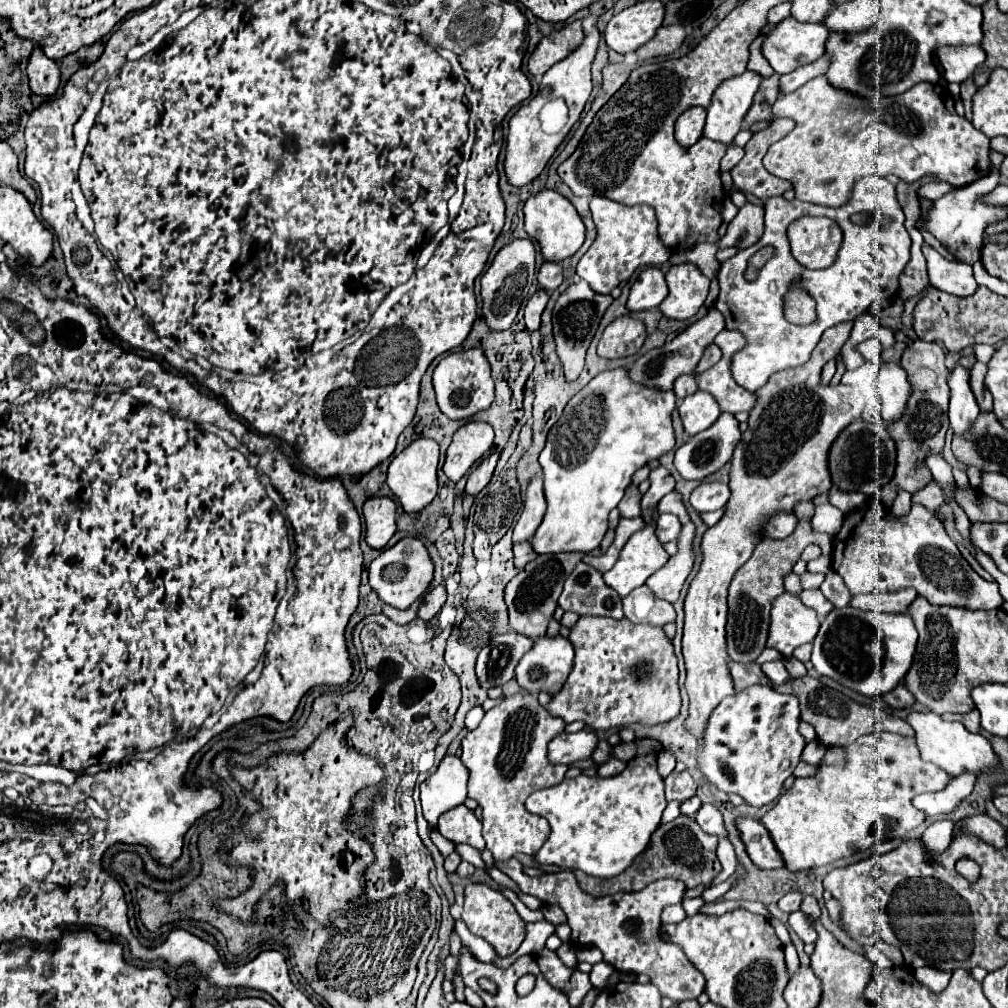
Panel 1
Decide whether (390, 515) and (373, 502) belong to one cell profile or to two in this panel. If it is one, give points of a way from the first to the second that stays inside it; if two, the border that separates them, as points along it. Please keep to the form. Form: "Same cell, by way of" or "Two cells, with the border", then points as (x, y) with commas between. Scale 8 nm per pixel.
Same cell, by way of (382, 516)

